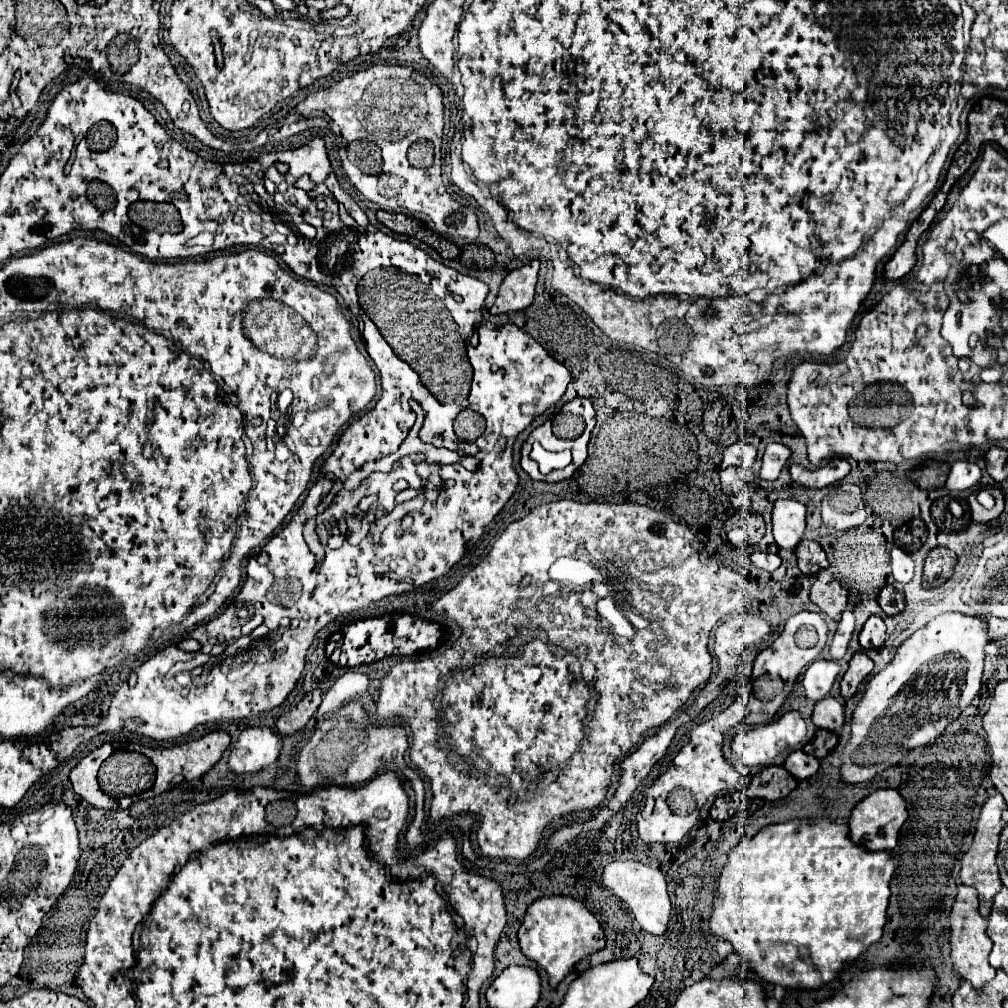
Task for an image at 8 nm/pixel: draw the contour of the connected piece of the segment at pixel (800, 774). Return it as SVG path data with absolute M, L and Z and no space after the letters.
M797 750L797 752L791 752L791 754L787 756L787 760L785 760L783 766L785 766L785 770L787 770L789 774L793 774L797 780L805 780L805 778L817 774L817 770L819 770L819 760L817 760L815 756L809 756L809 754Z

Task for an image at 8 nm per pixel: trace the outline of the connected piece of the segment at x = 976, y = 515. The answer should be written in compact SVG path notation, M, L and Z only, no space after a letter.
M989 486L987 490L989 490L989 492L993 494L993 498L995 498L995 506L993 506L991 510L979 506L977 500L975 500L975 494L969 496L969 506L971 506L971 518L973 518L973 522L991 522L991 520L995 520L995 518L1003 512L1003 504L1005 504L1005 502L1003 502L1001 490L999 490L999 488L993 488L993 486Z

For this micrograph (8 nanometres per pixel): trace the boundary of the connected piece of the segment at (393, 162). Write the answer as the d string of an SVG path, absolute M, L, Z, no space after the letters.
M379 64L343 78L335 86L313 94L311 100L313 102L309 102L309 118L327 116L335 124L335 132L338 126L337 136L331 132L332 136L323 137L327 153L341 188L355 201L357 200L358 205L365 212L371 210L376 213L383 208L387 212L407 212L411 214L409 216L418 220L420 220L419 212L423 212L433 220L435 230L441 236L461 236L469 240L479 236L479 220L475 210L459 204L449 192L445 192L443 186L443 178L441 178L443 94L435 82L431 82L429 78L407 66Z

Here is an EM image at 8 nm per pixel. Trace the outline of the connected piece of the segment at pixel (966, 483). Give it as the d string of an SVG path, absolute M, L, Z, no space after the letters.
M955 462L951 466L951 472L949 472L949 478L947 478L947 488L949 490L968 490L971 486L979 484L981 480L981 468L973 462Z

